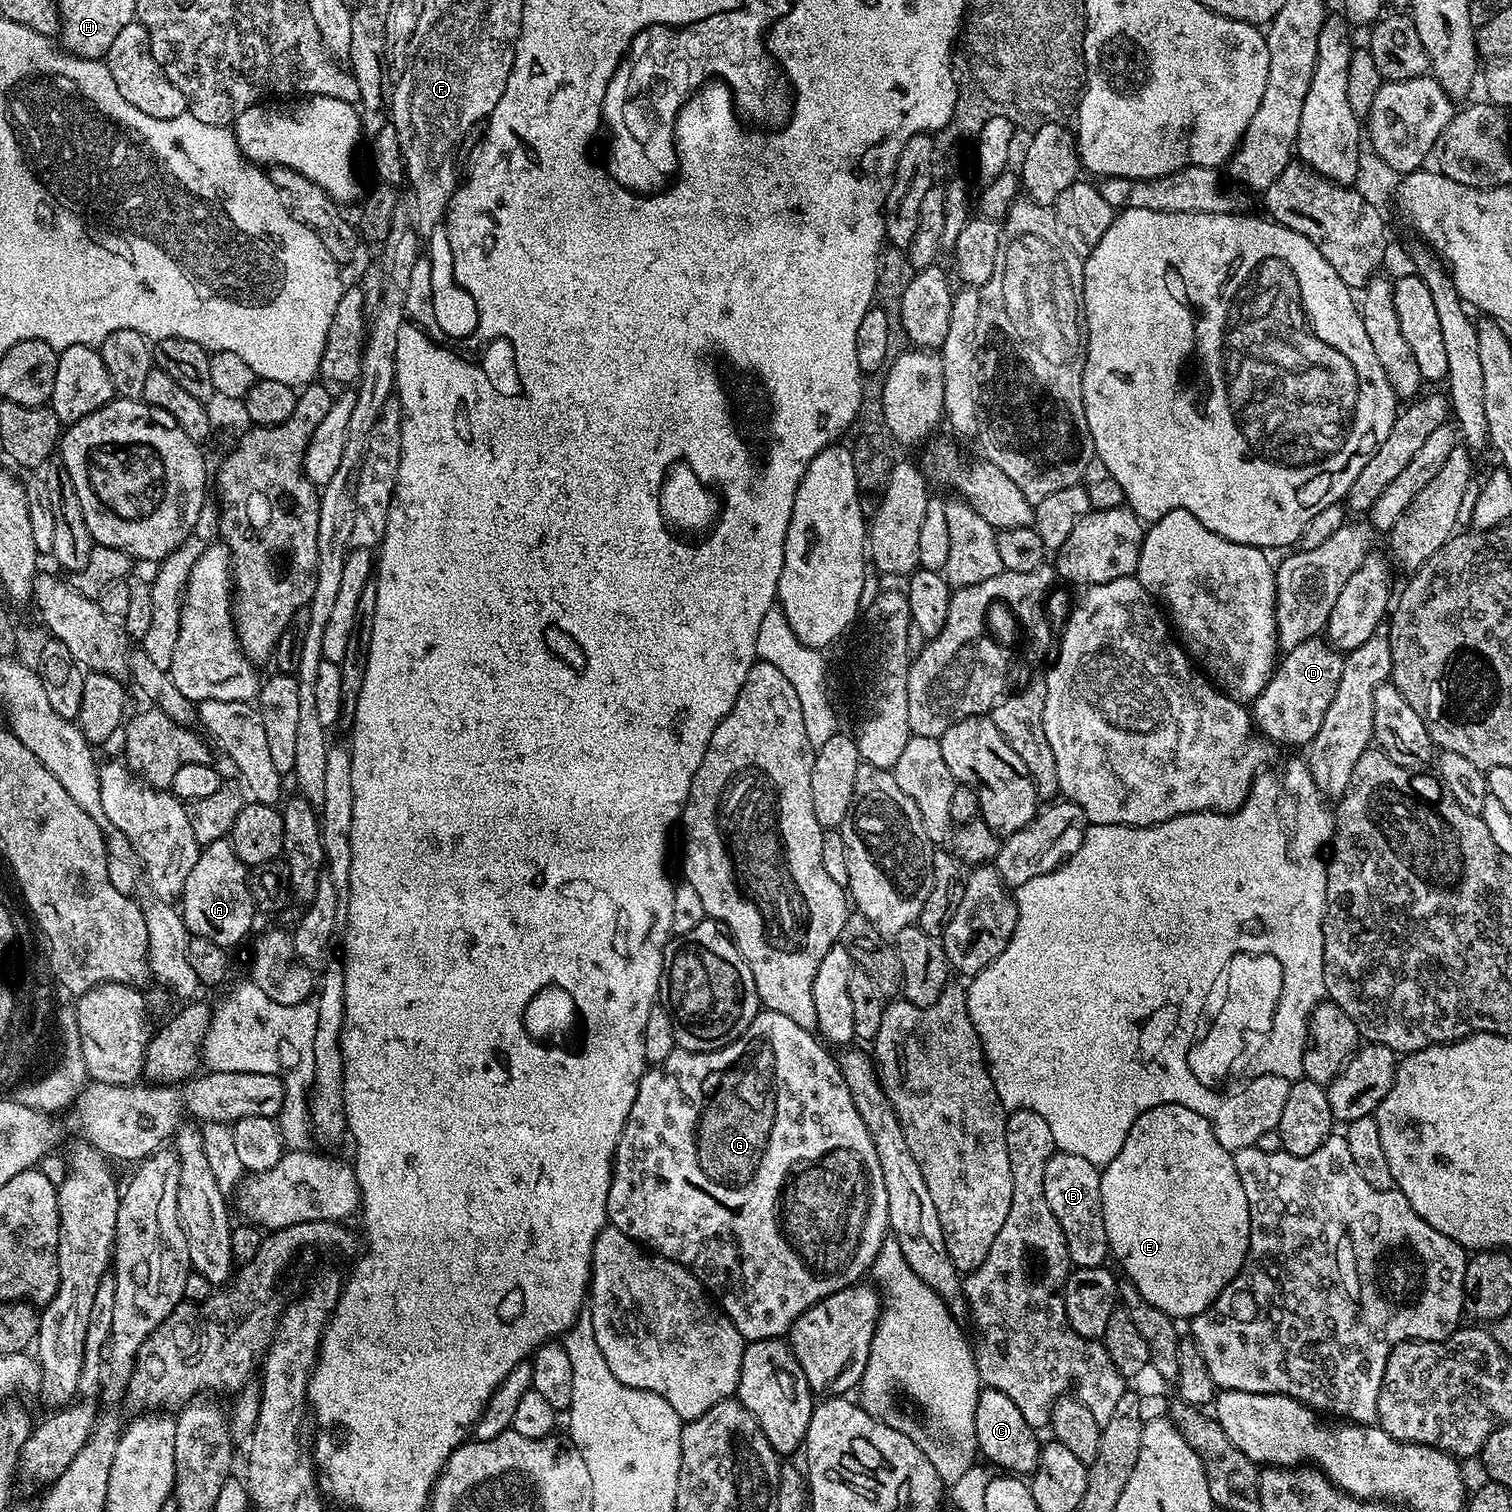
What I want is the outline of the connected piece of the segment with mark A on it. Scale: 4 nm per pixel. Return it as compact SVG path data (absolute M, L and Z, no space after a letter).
M231 839L210 842L200 849L198 862L186 878L183 896L178 909L192 936L201 936L225 950L232 947L252 928L252 919L258 916L251 898L250 868L239 860Z

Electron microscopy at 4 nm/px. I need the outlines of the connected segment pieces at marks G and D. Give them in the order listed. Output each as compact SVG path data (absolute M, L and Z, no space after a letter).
M762 1010L750 1022L750 1026L733 1044L728 1044L724 1048L719 1048L713 1052L685 1052L677 1050L666 1058L664 1064L658 1064L649 1067L645 1071L644 1077L640 1080L638 1094L634 1098L634 1106L630 1106L630 1114L626 1118L626 1126L618 1138L616 1153L612 1156L612 1181L610 1182L610 1194L606 1198L606 1210L608 1211L608 1224L611 1227L622 1230L631 1240L653 1253L665 1256L667 1260L673 1260L682 1265L683 1268L689 1268L700 1283L704 1285L709 1297L718 1305L721 1312L734 1322L734 1326L744 1335L745 1341L749 1340L775 1340L783 1337L788 1329L792 1327L794 1321L806 1310L810 1310L816 1304L820 1303L822 1298L834 1294L838 1290L849 1287L861 1279L860 1276L871 1269L876 1261L878 1250L883 1246L886 1237L889 1235L888 1227L888 1199L886 1198L886 1182L882 1178L882 1166L878 1166L878 1154L874 1150L874 1142L870 1138L870 1130L866 1130L866 1122L862 1122L862 1114L858 1114L858 1106L854 1106L854 1098L850 1098L850 1090L846 1086L846 1078L842 1078L840 1065L835 1055L831 1056L827 1052L829 1049L807 1028L798 1026L798 1022L790 1022L786 1014L778 1014Z
M1317 638L1294 646L1294 650L1284 652L1278 667L1268 680L1257 700L1253 700L1250 711L1255 727L1260 728L1265 737L1277 746L1300 744L1307 746L1318 734L1322 718L1326 718L1326 709L1338 690L1342 679L1344 656L1327 639Z

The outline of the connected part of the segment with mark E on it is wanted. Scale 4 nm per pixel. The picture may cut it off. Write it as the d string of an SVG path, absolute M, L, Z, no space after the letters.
M1163 1104L1146 1110L1146 1114L1139 1116L1134 1126L1130 1126L1126 1142L1122 1142L1122 1150L1118 1150L1118 1154L1110 1163L1103 1165L1100 1181L1108 1247L1114 1260L1116 1256L1117 1262L1124 1267L1123 1275L1136 1287L1138 1294L1142 1294L1142 1298L1146 1298L1150 1306L1158 1306L1158 1310L1173 1318L1191 1318L1205 1312L1220 1297L1226 1285L1239 1274L1250 1246L1250 1206L1246 1202L1246 1190L1242 1190L1242 1178L1238 1178L1233 1153L1227 1152L1222 1142L1214 1138L1211 1119L1202 1114L1194 1114L1194 1110L1177 1104Z

